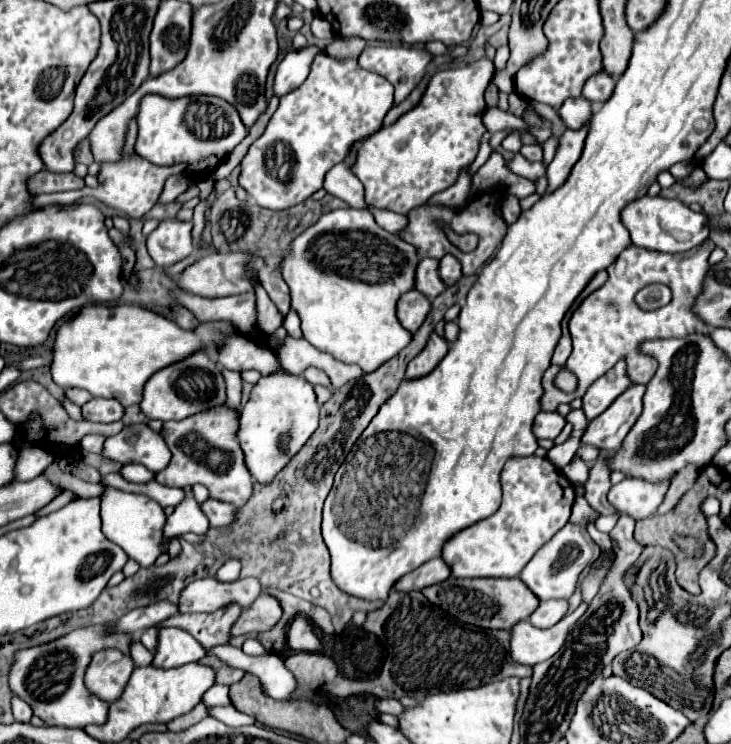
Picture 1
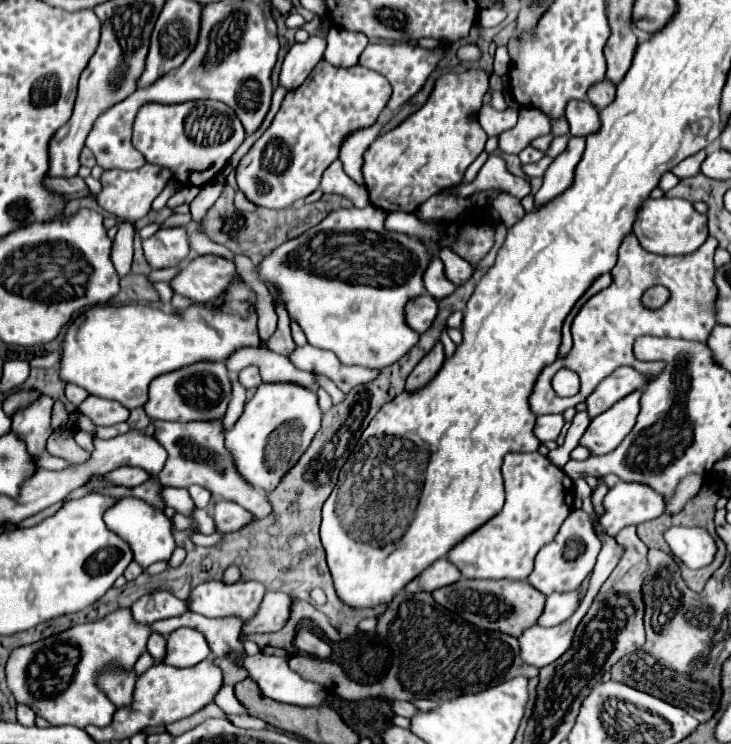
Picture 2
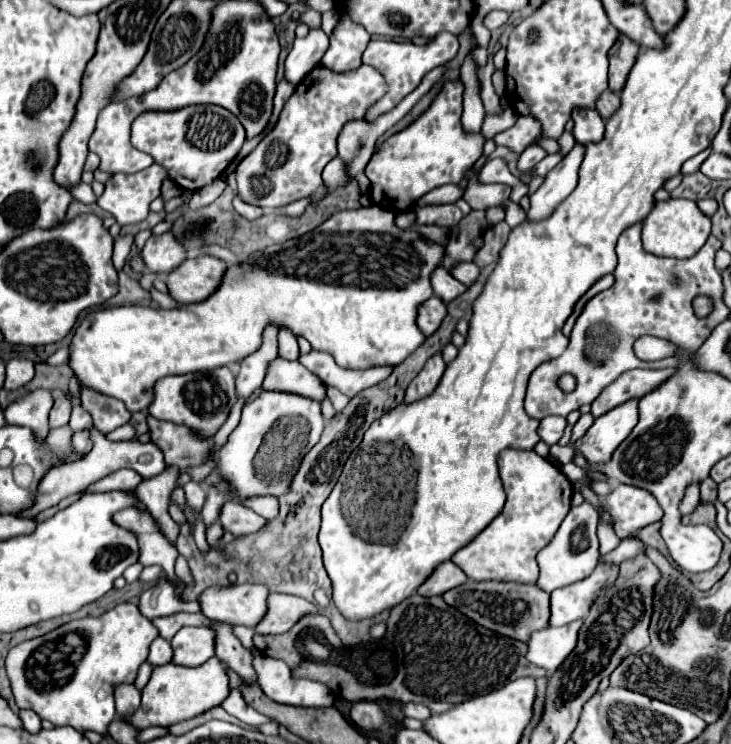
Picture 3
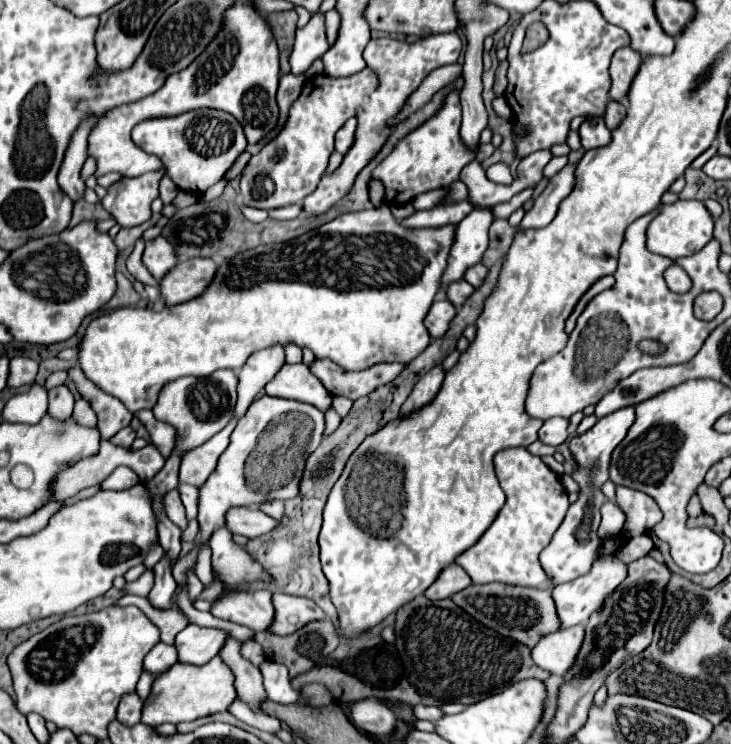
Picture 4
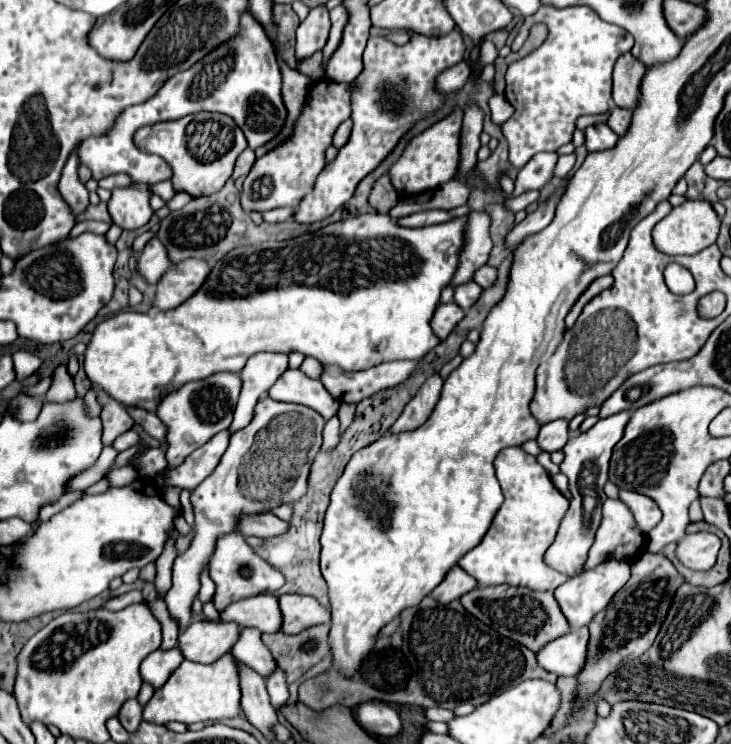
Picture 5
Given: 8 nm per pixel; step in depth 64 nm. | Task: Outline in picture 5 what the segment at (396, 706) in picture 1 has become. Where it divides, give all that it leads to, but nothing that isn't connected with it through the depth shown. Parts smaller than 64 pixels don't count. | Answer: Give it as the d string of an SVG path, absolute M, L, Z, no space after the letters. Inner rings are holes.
M428 708L426 710L426 716L430 718L430 720L438 720L438 722L448 722L448 720L454 720L456 718L456 714L454 712L450 712L450 710L444 710L444 708Z

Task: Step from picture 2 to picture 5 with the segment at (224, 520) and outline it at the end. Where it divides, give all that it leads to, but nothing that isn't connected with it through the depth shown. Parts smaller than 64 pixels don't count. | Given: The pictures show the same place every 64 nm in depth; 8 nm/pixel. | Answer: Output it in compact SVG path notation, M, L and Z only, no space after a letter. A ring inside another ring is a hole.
M256 514L256 516L244 516L240 518L240 532L246 536L258 536L258 538L272 538L288 532L288 522L280 520L278 516L268 514Z

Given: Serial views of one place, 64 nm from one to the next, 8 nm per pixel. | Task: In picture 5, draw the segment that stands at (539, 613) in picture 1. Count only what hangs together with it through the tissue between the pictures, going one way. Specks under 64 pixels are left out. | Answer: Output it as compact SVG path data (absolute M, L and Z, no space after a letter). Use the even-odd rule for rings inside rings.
M608 560L606 564L596 566L590 572L584 572L580 576L570 578L568 582L564 582L562 586L556 588L554 596L566 616L566 620L570 622L572 628L582 628L588 626L592 616L596 616L596 612L602 612L610 600L616 596L616 592L630 580L630 564L628 562L618 562L618 560Z

